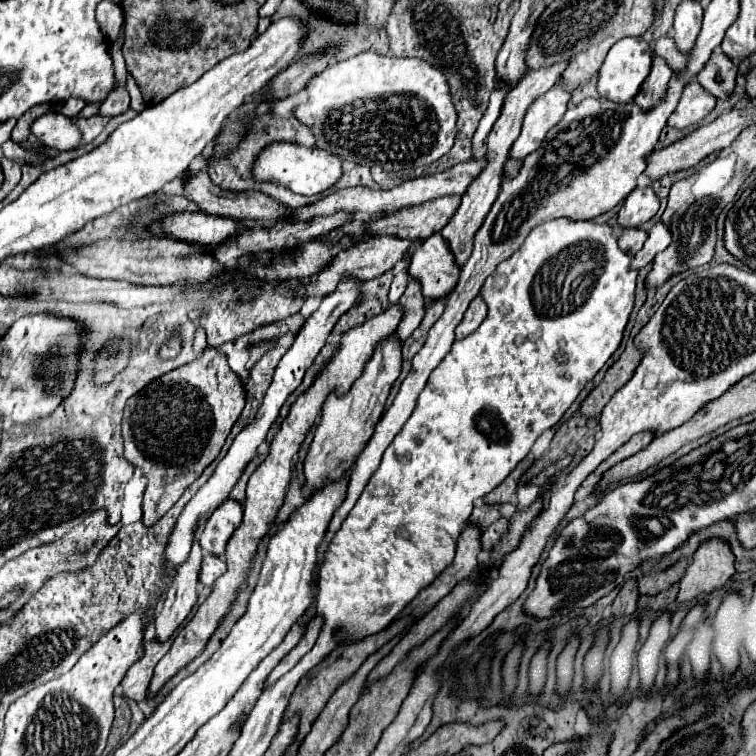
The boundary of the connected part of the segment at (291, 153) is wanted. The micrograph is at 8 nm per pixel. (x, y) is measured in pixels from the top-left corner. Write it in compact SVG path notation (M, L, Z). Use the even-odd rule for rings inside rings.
M272 143L268 145L254 163L254 179L278 181L298 195L318 195L328 191L342 177L342 161L318 147L304 147L296 143Z

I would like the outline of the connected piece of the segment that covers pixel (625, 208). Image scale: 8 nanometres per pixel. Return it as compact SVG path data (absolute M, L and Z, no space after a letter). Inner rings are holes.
M636 187L618 211L620 227L640 227L642 223L650 221L660 207L660 199L652 191L652 187Z

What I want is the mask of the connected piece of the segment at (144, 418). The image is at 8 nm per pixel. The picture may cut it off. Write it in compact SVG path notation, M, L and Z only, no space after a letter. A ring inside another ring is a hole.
M212 347L192 363L162 375L128 399L122 419L124 457L134 467L140 467L148 479L142 505L142 523L146 527L152 527L166 515L182 493L218 457L242 407L244 387L228 367L226 357L218 355Z

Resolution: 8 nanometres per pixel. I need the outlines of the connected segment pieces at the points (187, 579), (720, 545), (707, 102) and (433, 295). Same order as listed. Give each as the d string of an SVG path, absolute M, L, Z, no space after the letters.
M198 543L192 545L192 551L188 559L176 569L176 575L168 587L166 599L162 603L162 609L154 615L154 625L156 641L168 641L174 631L182 625L182 621L188 617L192 605L196 603L196 587L198 587L198 573L200 573L200 563L202 563L202 549Z
M710 539L694 553L694 561L686 567L686 575L680 581L676 603L694 601L698 595L708 595L734 575L734 555L724 541Z
M690 81L682 91L678 107L670 115L668 125L676 129L684 129L694 123L700 123L712 111L714 105L716 99L698 81Z
M440 233L424 239L422 245L410 255L408 275L420 283L426 301L448 297L458 281L458 273L460 267L456 265Z

